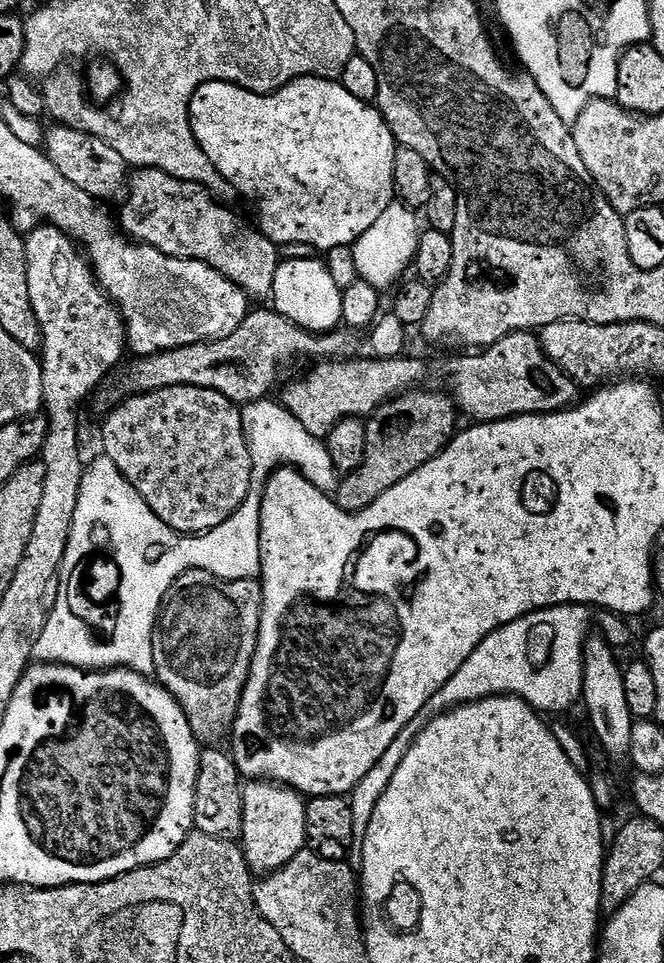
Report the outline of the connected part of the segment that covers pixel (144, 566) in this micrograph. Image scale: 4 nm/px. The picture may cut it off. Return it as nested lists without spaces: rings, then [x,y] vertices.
[[[99,459],[87,465],[78,498],[78,510],[74,512],[66,561],[66,599],[57,604],[52,612],[50,660],[54,664],[69,664],[72,668],[131,668],[134,672],[152,674],[158,668],[158,644],[154,639],[158,632],[158,621],[179,576],[193,570],[209,572],[219,580],[255,580],[260,576],[261,505],[255,502],[242,505],[213,532],[175,532],[166,526],[166,522],[162,522],[162,518],[158,518],[158,514],[154,514],[154,510],[150,510],[138,490],[134,490],[134,486],[112,460]]]

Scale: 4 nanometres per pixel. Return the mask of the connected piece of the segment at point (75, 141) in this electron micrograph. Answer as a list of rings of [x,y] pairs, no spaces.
[[[52,126],[46,132],[46,151],[50,162],[58,166],[58,171],[69,182],[74,182],[78,190],[86,190],[98,202],[108,202],[125,191],[130,179],[130,165],[124,161],[122,154],[114,150],[114,146],[106,146],[98,138],[82,134],[80,130],[63,126]]]

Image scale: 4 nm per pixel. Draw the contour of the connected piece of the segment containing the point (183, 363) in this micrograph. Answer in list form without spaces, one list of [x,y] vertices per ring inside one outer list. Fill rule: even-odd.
[[[271,307],[260,308],[249,311],[248,316],[230,334],[221,340],[210,340],[198,342],[190,346],[175,348],[169,352],[157,352],[155,356],[141,356],[133,359],[133,364],[124,372],[120,384],[125,388],[125,393],[139,394],[141,392],[153,392],[154,390],[166,390],[170,386],[198,386],[206,390],[214,390],[222,393],[227,400],[231,400],[237,406],[252,404],[256,400],[263,400],[273,395],[276,383],[280,375],[295,362],[299,356],[320,356],[321,361],[346,360],[357,355],[360,348],[360,340],[355,336],[357,333],[352,330],[333,330],[323,334],[319,332],[308,332],[305,328],[299,328],[294,322],[281,316],[279,311]]]

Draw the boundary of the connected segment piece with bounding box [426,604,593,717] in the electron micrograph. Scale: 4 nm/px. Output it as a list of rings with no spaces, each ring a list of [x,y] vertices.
[[[559,604],[557,608],[542,608],[539,612],[531,612],[529,616],[518,618],[497,632],[491,632],[466,658],[466,662],[434,694],[426,709],[429,717],[439,716],[461,704],[473,704],[475,700],[484,700],[488,696],[521,696],[532,708],[541,714],[548,712],[564,712],[577,703],[581,703],[584,694],[584,641],[590,635],[588,623],[591,622],[593,613],[587,604]]]

